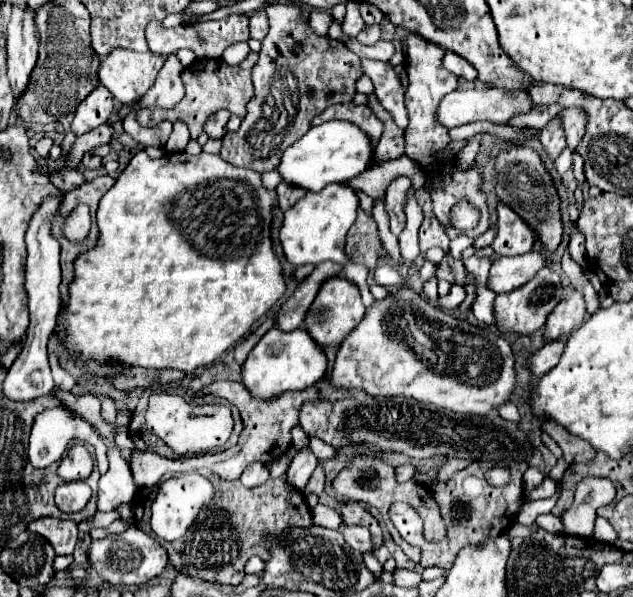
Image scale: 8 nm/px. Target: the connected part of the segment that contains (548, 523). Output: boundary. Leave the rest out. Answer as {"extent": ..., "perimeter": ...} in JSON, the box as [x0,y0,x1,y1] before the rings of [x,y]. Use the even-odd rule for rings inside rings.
{"extent":[535,512,563,534],"perimeter":[[[549,512],[549,514],[539,514],[535,522],[537,522],[539,528],[543,528],[543,530],[547,530],[547,532],[553,532],[553,534],[561,534],[561,532],[563,532],[563,526],[561,526],[559,518],[553,516],[551,512]]]}

